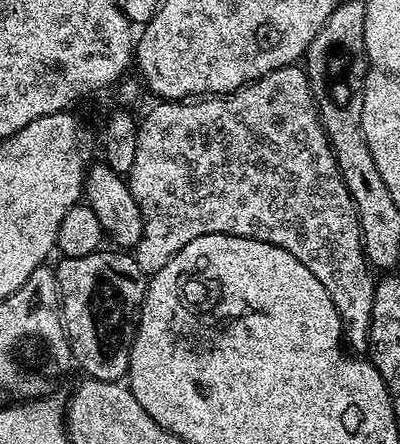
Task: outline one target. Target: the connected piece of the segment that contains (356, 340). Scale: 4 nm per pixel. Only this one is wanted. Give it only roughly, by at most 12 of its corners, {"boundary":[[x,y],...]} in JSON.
{"boundary":[[305,67],[141,117],[147,274],[300,258],[355,353],[376,283]]}

